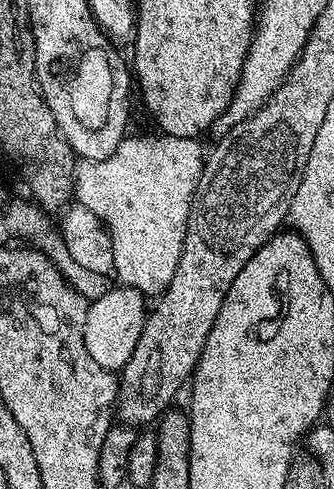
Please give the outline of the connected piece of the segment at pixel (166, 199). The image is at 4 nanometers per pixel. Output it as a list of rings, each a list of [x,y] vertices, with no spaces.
[[[161,134],[157,138],[132,138],[126,136],[121,139],[120,144],[115,148],[115,152],[111,152],[111,156],[107,156],[98,162],[86,162],[84,160],[76,163],[73,172],[73,192],[76,201],[80,205],[85,206],[91,212],[95,212],[95,216],[105,225],[109,232],[109,239],[113,245],[113,269],[112,273],[117,274],[116,281],[121,286],[129,286],[131,289],[137,289],[144,296],[159,296],[171,284],[171,276],[175,272],[175,268],[179,264],[179,256],[181,249],[185,243],[185,229],[187,228],[187,220],[189,219],[189,202],[187,201],[187,190],[185,194],[185,174],[200,175],[203,165],[203,150],[201,154],[200,141],[197,138],[184,138],[183,136],[171,136],[170,134]]]

